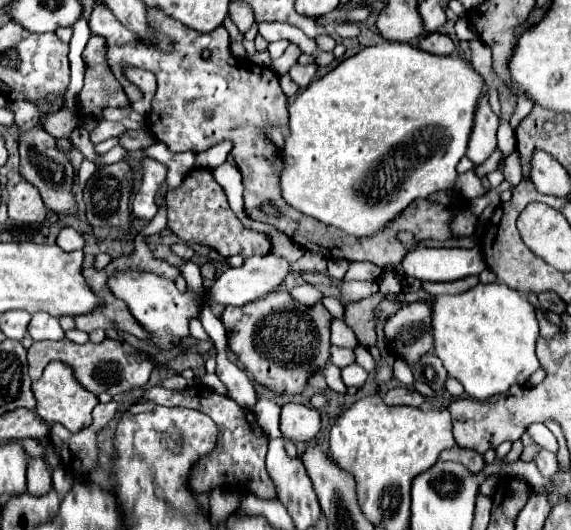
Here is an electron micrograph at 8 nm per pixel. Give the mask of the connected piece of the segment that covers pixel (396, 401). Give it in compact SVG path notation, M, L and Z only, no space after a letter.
M395 387L395 389L389 389L385 393L385 403L387 405L411 405L411 407L419 407L423 401L425 401L423 395L419 395L413 389L407 389L407 387Z

